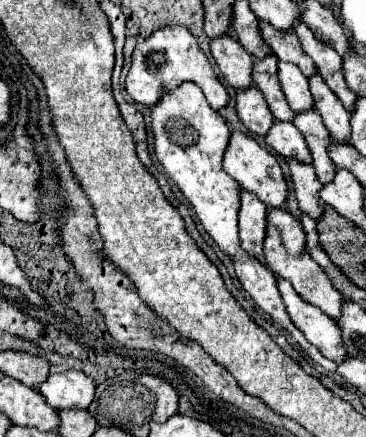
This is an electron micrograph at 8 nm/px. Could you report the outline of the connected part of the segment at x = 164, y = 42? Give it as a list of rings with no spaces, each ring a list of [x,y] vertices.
[[[163,27],[163,31],[155,31],[155,35],[147,37],[145,41],[141,41],[135,47],[133,65],[127,75],[127,93],[135,103],[153,107],[165,95],[165,87],[169,91],[173,91],[175,87],[179,87],[185,81],[199,85],[201,91],[205,93],[207,103],[215,111],[223,109],[229,103],[229,93],[225,91],[225,87],[217,79],[215,71],[211,69],[207,55],[201,51],[197,39],[185,27]]]

